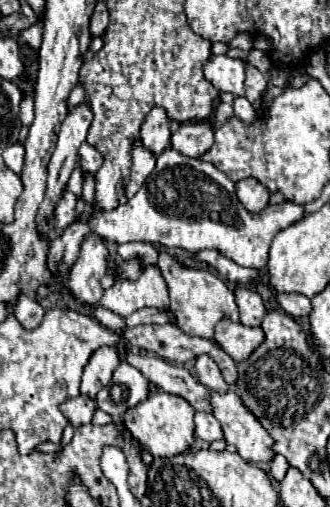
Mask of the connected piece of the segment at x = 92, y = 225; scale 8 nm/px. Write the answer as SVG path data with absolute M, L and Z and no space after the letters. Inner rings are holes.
M165 149L157 157L153 173L145 179L145 185L135 197L113 211L95 211L89 221L69 225L61 237L51 241L49 269L53 269L53 273L67 273L77 261L81 241L89 233L97 233L113 243L149 241L153 245L181 247L193 253L203 249L219 249L225 253L225 257L233 259L241 267L265 269L273 237L303 217L305 209L291 201L269 205L269 209L263 209L261 213L249 213L237 201L235 183L229 181L225 173L201 159L185 157L175 149Z

